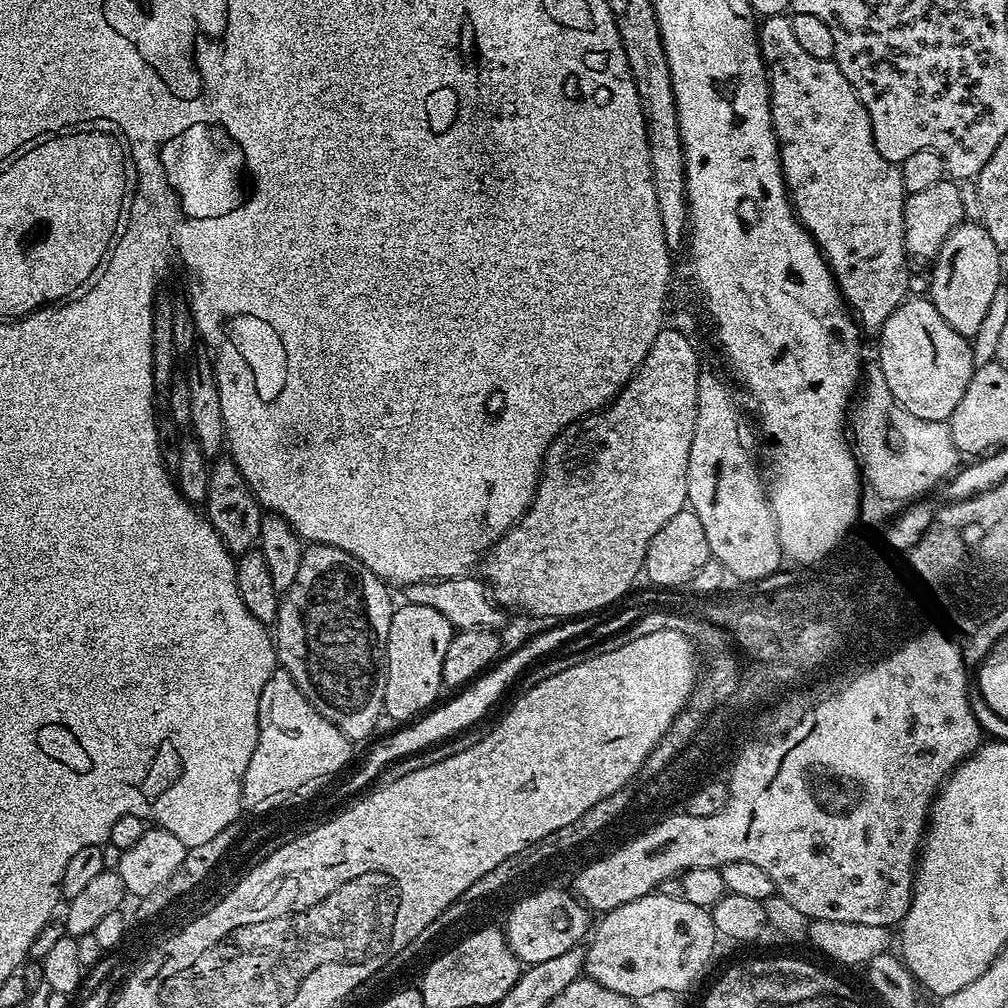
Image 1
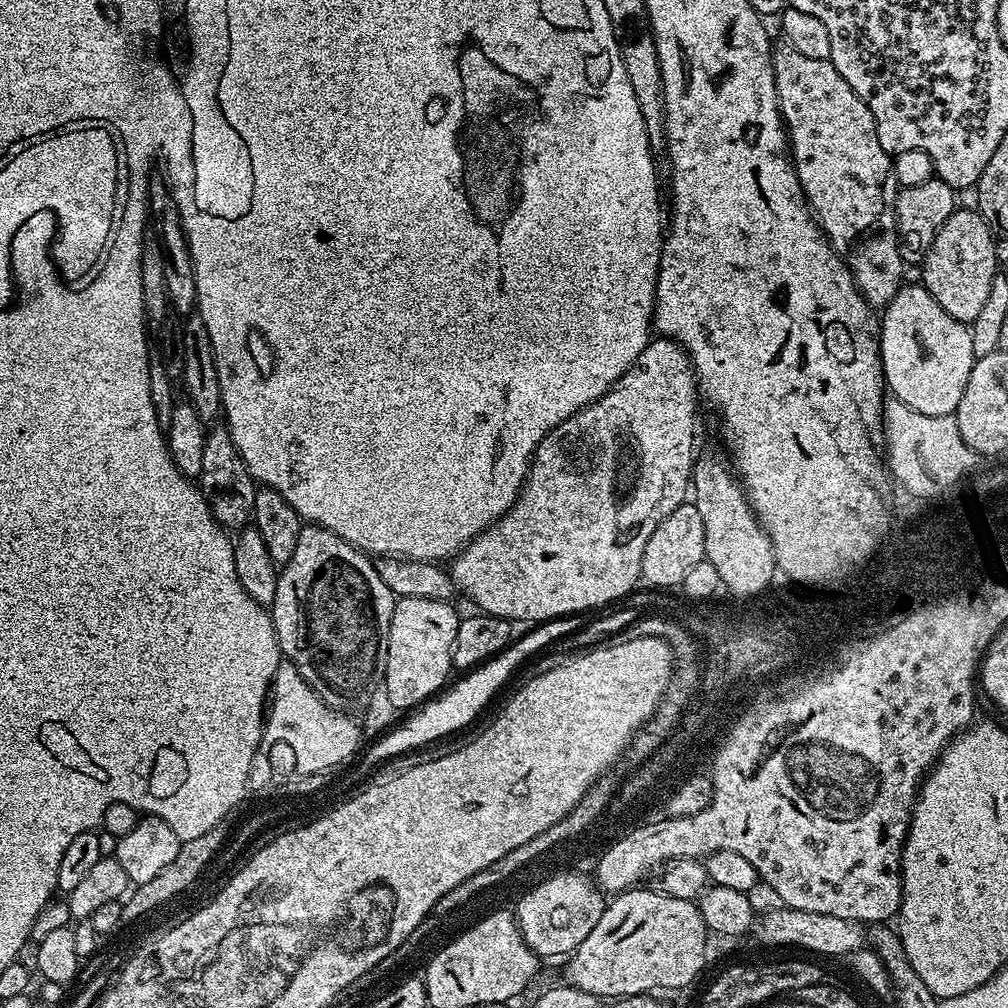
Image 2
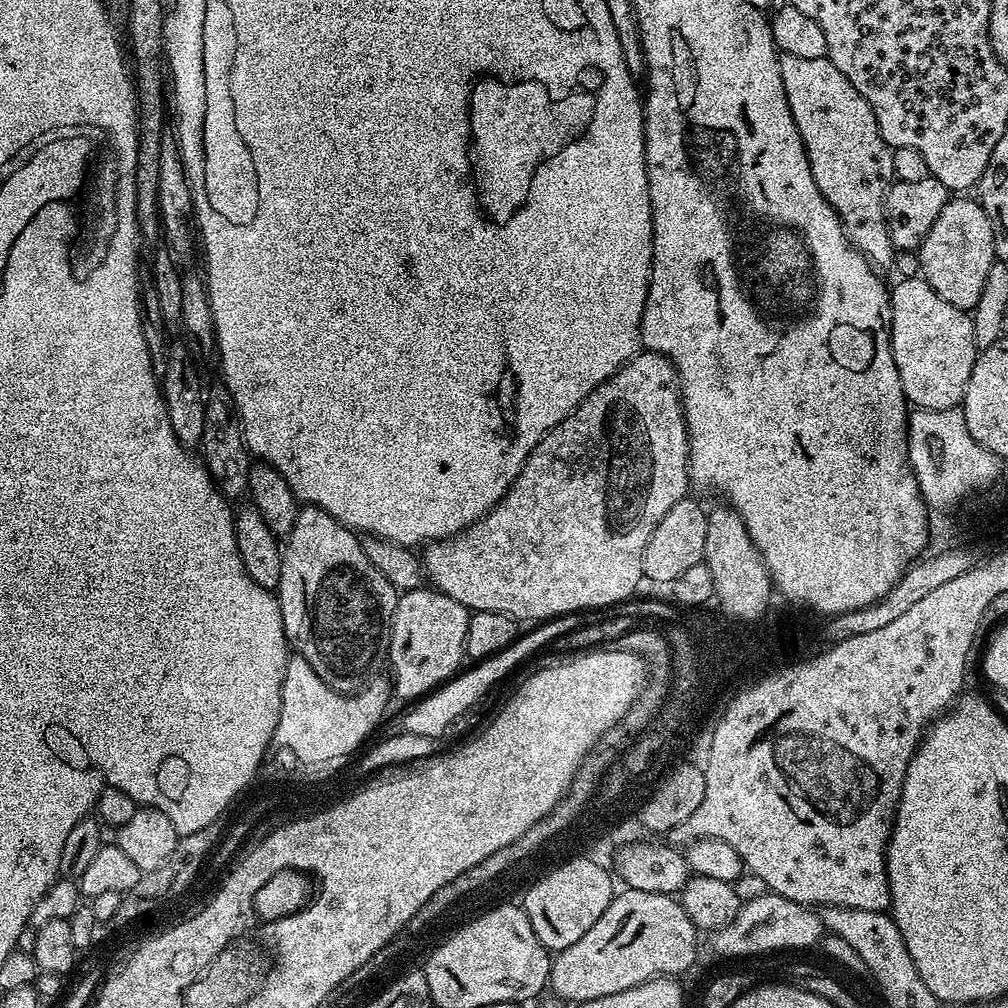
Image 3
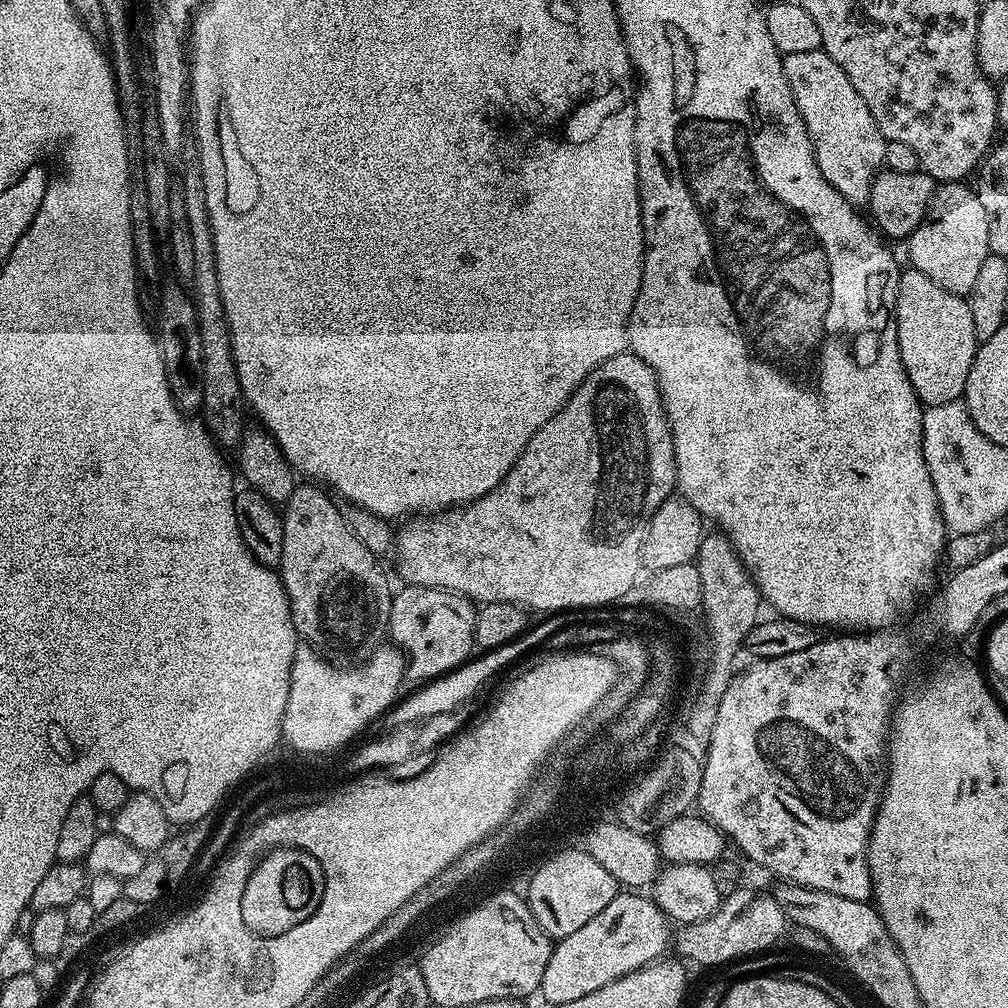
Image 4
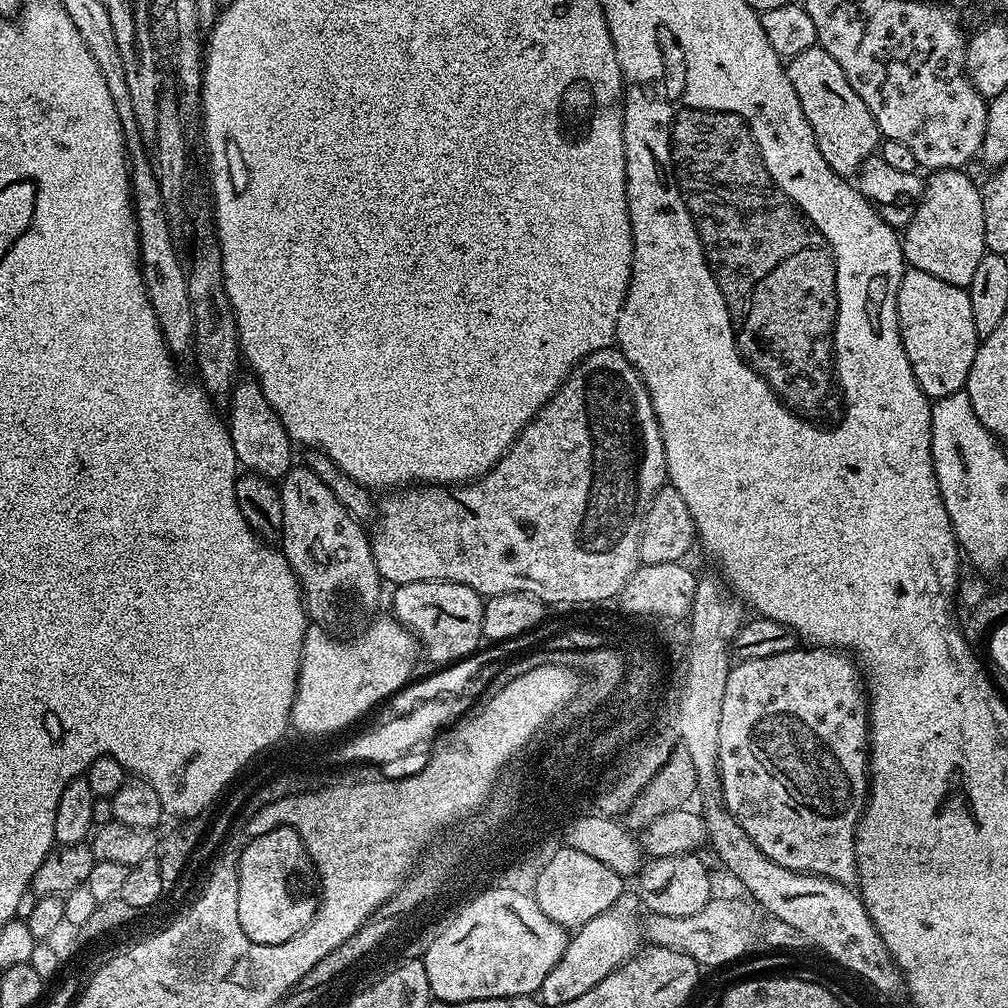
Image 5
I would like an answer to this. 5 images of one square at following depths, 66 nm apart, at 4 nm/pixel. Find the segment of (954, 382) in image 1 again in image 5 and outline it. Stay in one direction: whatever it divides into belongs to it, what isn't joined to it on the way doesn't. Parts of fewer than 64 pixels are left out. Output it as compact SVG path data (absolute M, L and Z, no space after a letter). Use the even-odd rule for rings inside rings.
M909 267L898 286L896 309L900 319L900 341L904 343L906 358L923 392L933 401L938 401L944 396L961 391L967 385L970 366L982 339L976 333L974 310L970 306L967 291L950 282L942 282L942 278L934 278L934 274L926 274L922 270Z

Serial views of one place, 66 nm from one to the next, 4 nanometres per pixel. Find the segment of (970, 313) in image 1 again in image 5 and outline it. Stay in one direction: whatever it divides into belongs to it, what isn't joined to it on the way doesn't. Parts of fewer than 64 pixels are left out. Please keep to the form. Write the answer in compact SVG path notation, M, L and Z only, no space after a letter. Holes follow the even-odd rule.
M941 168L933 171L931 175L929 175L932 177L927 177L923 196L921 196L920 201L916 203L915 208L912 209L912 220L902 232L904 259L911 267L922 270L926 274L934 274L934 278L942 278L942 282L950 282L954 286L958 286L962 289L967 289L968 285L972 283L974 270L978 270L978 262L982 262L982 258L986 254L984 246L984 226L982 224L983 199L980 197L980 188L978 187L978 184L975 184L966 173L967 171L958 168Z

